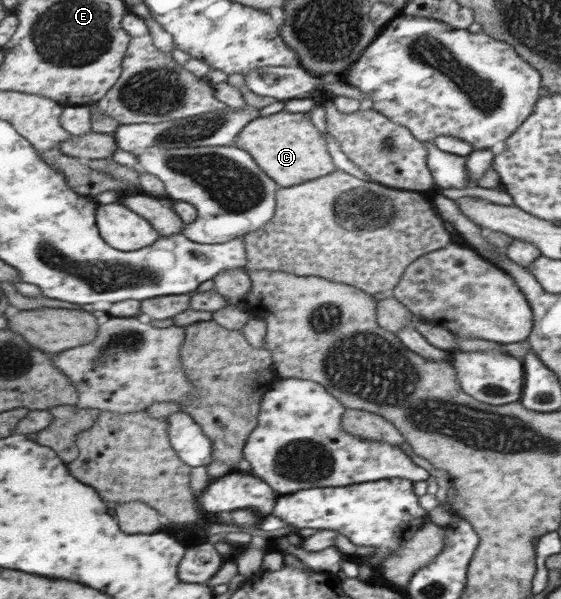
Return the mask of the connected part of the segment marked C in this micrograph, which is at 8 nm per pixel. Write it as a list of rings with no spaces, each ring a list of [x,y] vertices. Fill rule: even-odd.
[[[279,111],[267,117],[257,117],[249,121],[245,129],[241,129],[235,147],[249,149],[249,153],[253,153],[253,161],[257,161],[257,165],[261,165],[261,169],[265,169],[265,173],[269,173],[269,177],[273,177],[273,181],[277,181],[281,188],[328,176],[333,171],[332,157],[325,149],[325,139],[311,125],[307,115]]]

